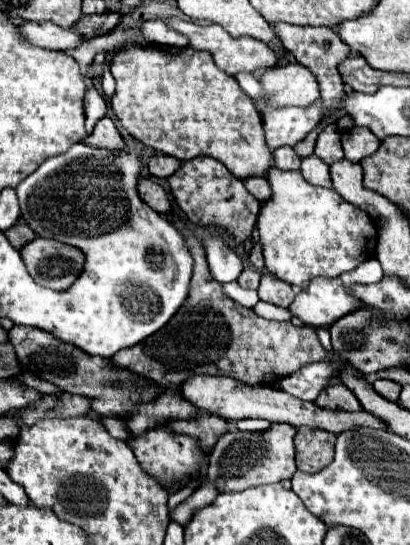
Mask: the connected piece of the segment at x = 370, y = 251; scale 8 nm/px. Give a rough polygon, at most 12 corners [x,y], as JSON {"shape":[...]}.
{"shape":[[269,170],[265,268],[307,288],[375,256],[375,222],[299,170]]}

